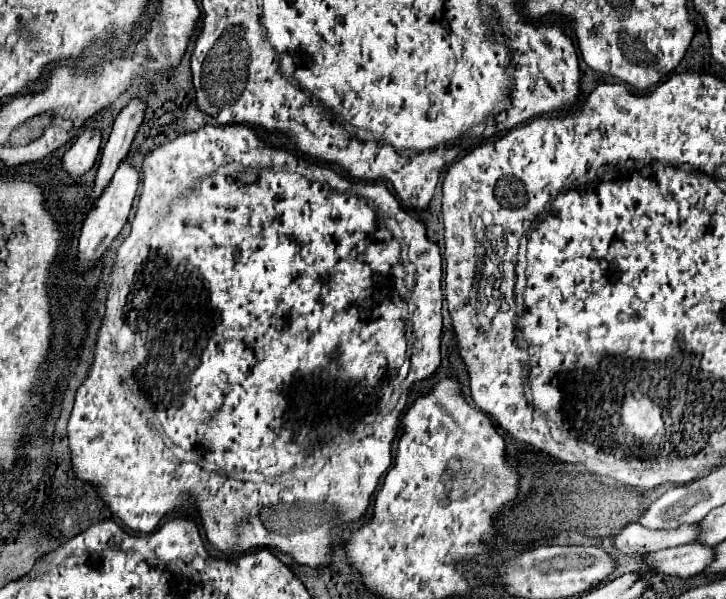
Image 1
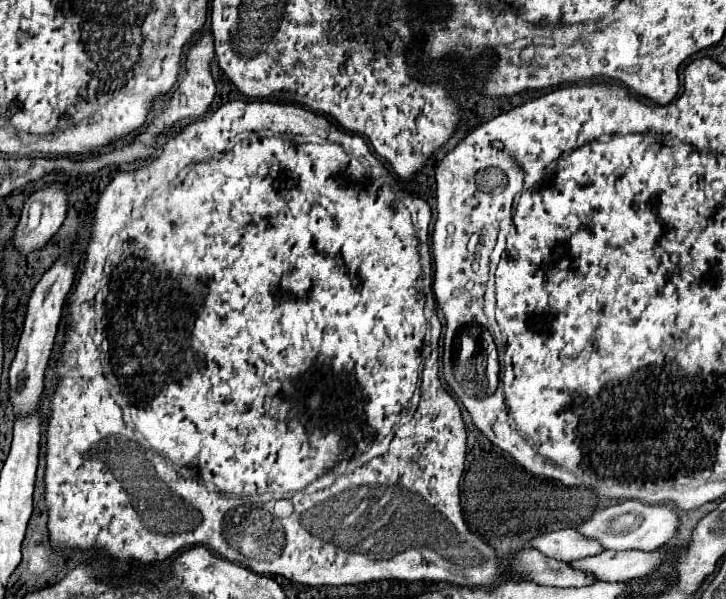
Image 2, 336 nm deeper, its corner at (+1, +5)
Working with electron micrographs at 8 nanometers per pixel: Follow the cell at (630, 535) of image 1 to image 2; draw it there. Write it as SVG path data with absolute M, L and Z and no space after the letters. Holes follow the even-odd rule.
M559 530L559 532L549 532L533 538L533 548L541 550L549 558L573 562L577 558L587 558L601 554L603 548L595 538L581 536L577 530Z

